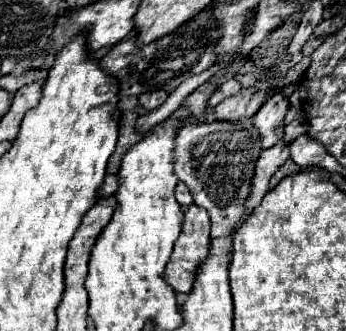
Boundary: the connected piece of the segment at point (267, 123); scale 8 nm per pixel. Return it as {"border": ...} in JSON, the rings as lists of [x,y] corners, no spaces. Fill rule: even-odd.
{"border":[[[275,93],[265,101],[261,111],[253,115],[253,125],[261,135],[263,149],[273,147],[283,137],[283,117],[287,109],[289,109],[289,101],[281,93]]]}

